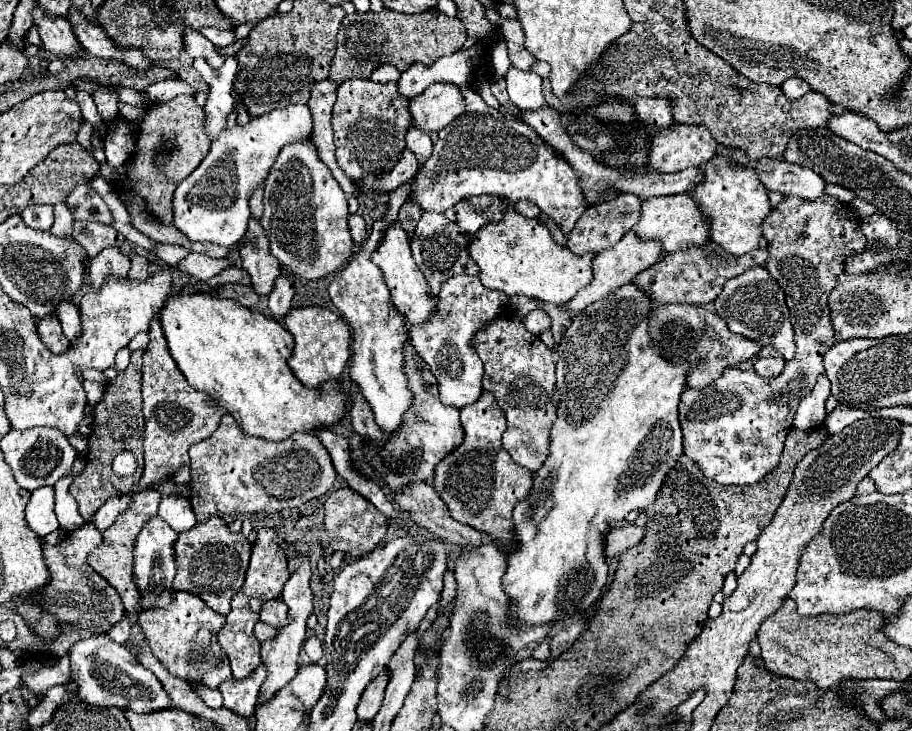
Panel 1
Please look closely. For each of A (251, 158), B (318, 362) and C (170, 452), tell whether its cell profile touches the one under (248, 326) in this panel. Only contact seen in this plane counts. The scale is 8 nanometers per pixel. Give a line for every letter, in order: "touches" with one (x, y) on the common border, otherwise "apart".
A: apart
B: touches (291, 368)
C: touches (181, 370)

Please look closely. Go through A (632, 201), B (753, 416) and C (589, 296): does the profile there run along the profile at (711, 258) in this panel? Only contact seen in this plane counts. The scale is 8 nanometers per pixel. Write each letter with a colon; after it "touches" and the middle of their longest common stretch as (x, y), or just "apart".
A: apart
B: touches (767, 253)
C: touches (647, 267)

